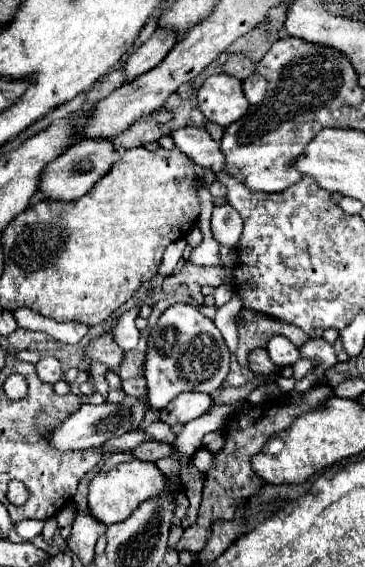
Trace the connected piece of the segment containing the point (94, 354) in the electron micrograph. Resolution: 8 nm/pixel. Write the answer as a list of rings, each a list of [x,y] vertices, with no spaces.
[[[107,332],[101,338],[93,340],[87,350],[85,350],[85,358],[87,362],[103,362],[107,368],[115,368],[117,364],[121,364],[125,352],[115,344],[113,336]]]

